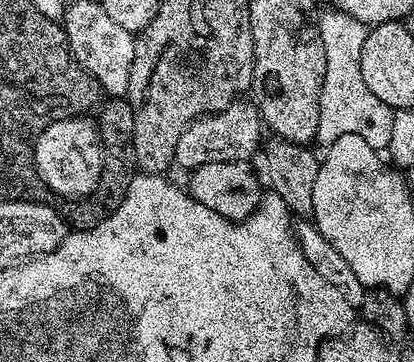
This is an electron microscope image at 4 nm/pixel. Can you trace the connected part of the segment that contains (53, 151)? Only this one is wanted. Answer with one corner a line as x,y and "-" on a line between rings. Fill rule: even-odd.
73,117
54,121
34,144
33,162
39,182
44,182
54,194
64,199
83,201
89,198
102,177
104,147
100,143
97,124
90,120
88,117

